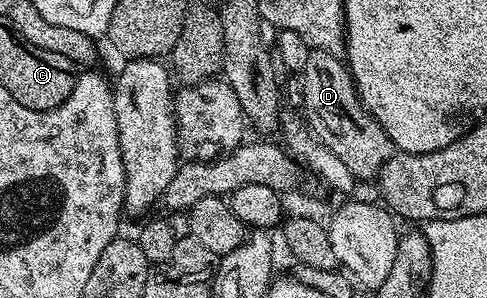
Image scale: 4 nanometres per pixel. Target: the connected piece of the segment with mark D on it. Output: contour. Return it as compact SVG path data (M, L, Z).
M309 49L302 78L304 78L305 114L303 114L303 117L306 119L308 130L312 132L317 141L338 156L343 164L346 164L346 168L349 169L356 180L362 180L362 178L379 179L380 170L386 164L386 160L392 158L394 147L384 129L372 119L371 114L361 104L356 86L352 82L352 74L349 73L347 65L337 55L330 52Z

